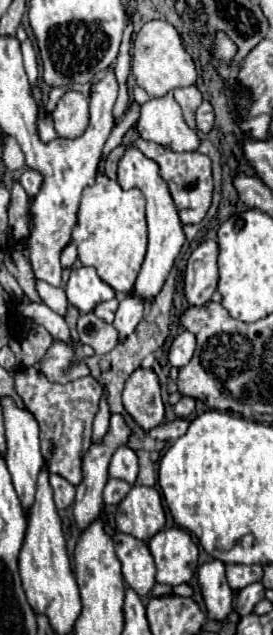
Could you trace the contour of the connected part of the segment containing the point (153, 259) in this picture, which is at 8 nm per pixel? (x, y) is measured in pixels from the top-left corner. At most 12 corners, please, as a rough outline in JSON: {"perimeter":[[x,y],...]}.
{"perimeter":[[128,148],[122,190],[146,198],[148,252],[134,296],[150,304],[186,238],[154,160]]}

